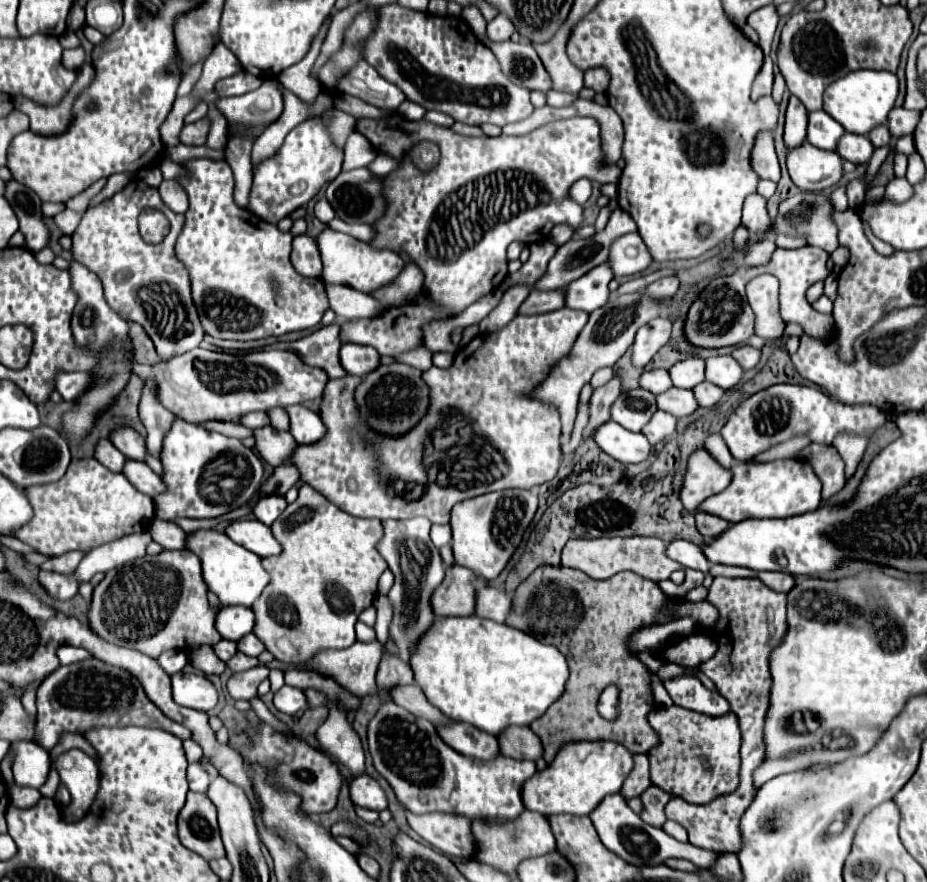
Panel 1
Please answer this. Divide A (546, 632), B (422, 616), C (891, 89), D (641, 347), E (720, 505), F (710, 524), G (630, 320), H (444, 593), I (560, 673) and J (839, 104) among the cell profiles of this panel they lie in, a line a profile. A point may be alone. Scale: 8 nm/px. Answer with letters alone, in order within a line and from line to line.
A
B
C J
D
E
F
G
H
I

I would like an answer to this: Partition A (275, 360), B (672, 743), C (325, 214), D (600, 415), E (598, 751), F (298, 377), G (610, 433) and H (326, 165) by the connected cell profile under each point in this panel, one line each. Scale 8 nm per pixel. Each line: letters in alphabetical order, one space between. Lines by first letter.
A F
B
C
D
E
G
H

